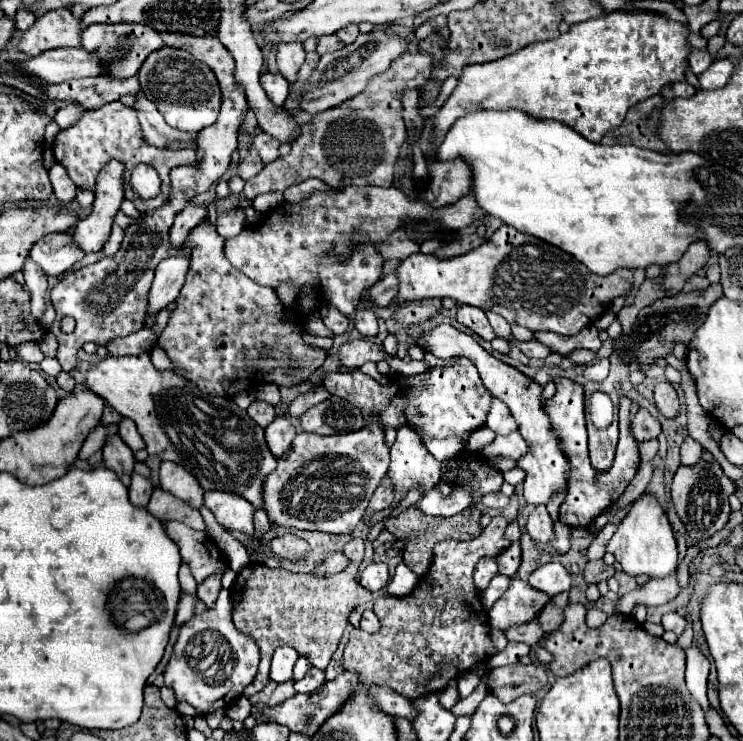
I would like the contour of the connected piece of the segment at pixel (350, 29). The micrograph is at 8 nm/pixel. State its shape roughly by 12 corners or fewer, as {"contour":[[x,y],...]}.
{"contour":[[357,25],[337,31],[341,43],[349,45],[359,37]]}

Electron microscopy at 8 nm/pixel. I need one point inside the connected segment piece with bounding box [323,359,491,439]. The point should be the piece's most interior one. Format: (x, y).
(441, 403)

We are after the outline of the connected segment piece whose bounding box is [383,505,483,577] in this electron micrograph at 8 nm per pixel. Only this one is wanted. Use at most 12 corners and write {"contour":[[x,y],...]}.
{"contour":[[417,505],[385,519],[383,529],[405,541],[403,561],[429,569],[445,539],[477,537],[481,509],[453,517],[425,515]]}

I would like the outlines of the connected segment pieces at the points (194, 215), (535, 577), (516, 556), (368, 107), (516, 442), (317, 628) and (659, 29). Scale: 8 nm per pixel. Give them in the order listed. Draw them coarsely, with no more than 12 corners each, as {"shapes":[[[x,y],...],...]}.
{"shapes":[[[187,203],[175,217],[171,243],[175,247],[187,239],[207,215],[205,205]],[[561,563],[541,565],[527,583],[549,597],[569,591],[571,573]],[[513,543],[497,557],[499,573],[515,577],[521,565],[521,545]],[[399,55],[355,99],[317,113],[241,195],[309,177],[391,187],[407,139],[401,91],[431,75]],[[519,431],[497,437],[477,453],[485,459],[503,455],[519,461],[527,443]],[[249,563],[231,587],[233,623],[261,649],[245,697],[267,685],[273,651],[325,669],[349,613],[371,593],[353,563],[331,577]],[[615,11],[467,65],[433,115],[519,109],[599,143],[685,79],[685,25]]]}

